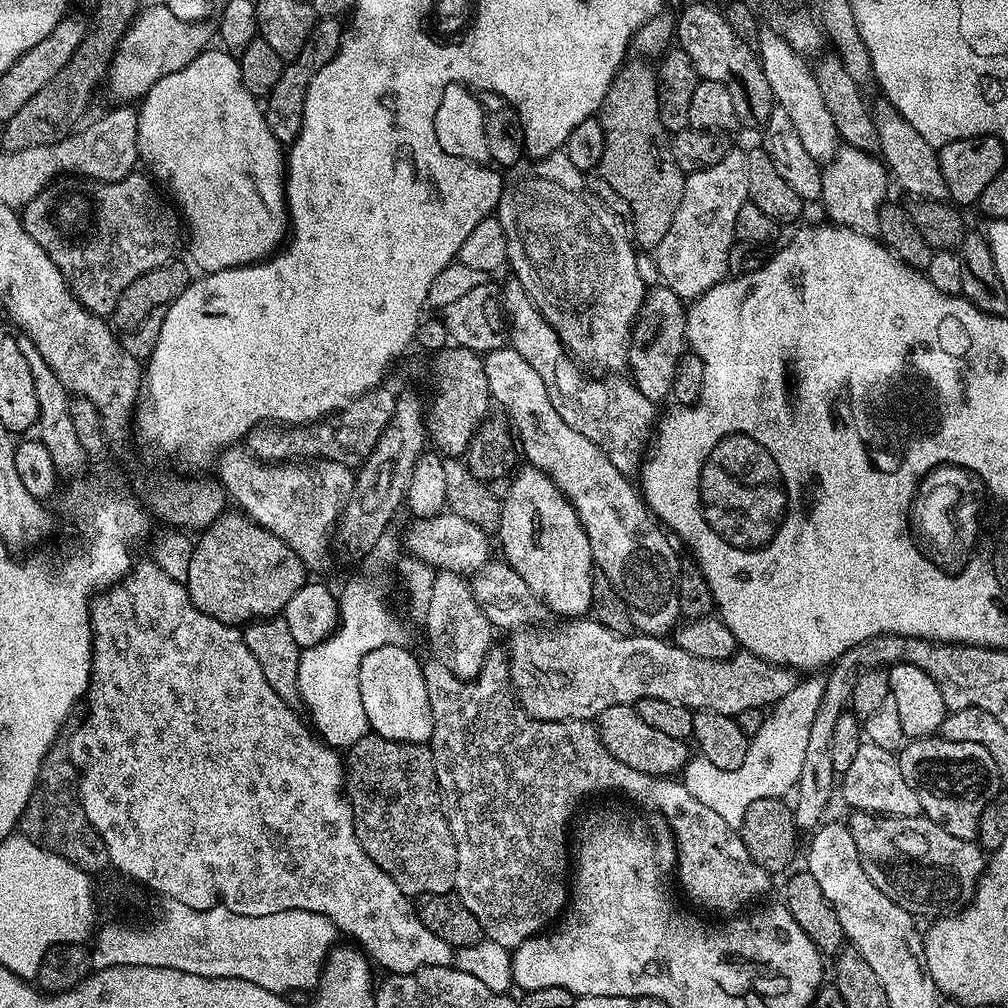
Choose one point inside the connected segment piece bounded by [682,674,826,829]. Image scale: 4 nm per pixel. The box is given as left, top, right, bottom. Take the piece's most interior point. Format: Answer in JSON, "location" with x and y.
{"location":[774,757]}

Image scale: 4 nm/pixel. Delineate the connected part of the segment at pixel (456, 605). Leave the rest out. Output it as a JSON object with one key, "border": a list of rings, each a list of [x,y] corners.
{"border":[[[437,571],[433,575],[424,607],[424,630],[433,661],[444,664],[460,679],[475,679],[493,645],[494,629],[474,602],[471,585],[467,579],[456,572]]]}

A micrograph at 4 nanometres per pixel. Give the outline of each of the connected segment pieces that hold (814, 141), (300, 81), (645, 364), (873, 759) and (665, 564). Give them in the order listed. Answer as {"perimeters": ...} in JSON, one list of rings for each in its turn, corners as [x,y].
{"perimeters":[[[[776,30],[761,31],[758,55],[762,70],[766,74],[766,82],[770,82],[773,101],[782,110],[786,110],[786,114],[790,114],[790,122],[794,122],[794,130],[798,130],[802,147],[810,154],[810,158],[814,158],[817,162],[831,160],[838,147],[838,137],[834,118],[830,118],[830,110],[826,110],[822,90],[818,90],[815,71],[809,66],[805,57],[795,52]]],[[[336,18],[317,19],[316,25],[306,38],[306,46],[302,46],[300,53],[285,63],[282,78],[278,78],[274,90],[268,92],[266,103],[263,105],[264,117],[270,126],[270,134],[274,134],[274,138],[279,140],[281,145],[290,146],[298,138],[302,128],[302,110],[306,90],[314,74],[318,74],[318,70],[322,70],[322,66],[326,66],[326,62],[334,58],[342,38],[346,35],[345,25],[340,23],[341,21]]],[[[652,286],[647,289],[640,314],[632,326],[632,341],[628,344],[627,362],[627,367],[632,368],[630,380],[643,396],[654,402],[661,402],[660,400],[666,399],[672,392],[680,355],[686,352],[685,315],[685,301],[680,300],[674,290]]],[[[862,742],[858,746],[858,755],[850,770],[842,774],[838,792],[844,795],[849,809],[858,812],[871,812],[874,816],[919,816],[921,815],[918,794],[910,790],[910,782],[902,778],[902,766],[897,753],[882,750],[882,746]]],[[[505,346],[487,353],[483,361],[491,403],[504,411],[503,419],[515,443],[516,440],[520,443],[528,459],[525,461],[548,475],[576,511],[589,539],[595,567],[604,573],[618,598],[622,598],[630,610],[633,629],[645,636],[663,637],[664,631],[668,627],[671,629],[680,616],[678,596],[682,564],[676,561],[669,533],[649,512],[637,485],[621,474],[618,466],[614,466],[590,438],[562,422],[558,410],[554,410],[550,402],[550,394],[546,394],[546,382],[542,382],[538,370],[534,370],[518,350]]]]}

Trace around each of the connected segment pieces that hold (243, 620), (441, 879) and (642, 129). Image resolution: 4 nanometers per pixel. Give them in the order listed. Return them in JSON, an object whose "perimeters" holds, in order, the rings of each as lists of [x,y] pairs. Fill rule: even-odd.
{"perimeters":[[[[243,514],[235,515],[221,516],[195,537],[186,587],[194,606],[198,606],[202,614],[210,614],[210,618],[218,618],[224,624],[243,626],[253,620],[281,615],[286,602],[290,602],[290,598],[309,579],[310,573],[302,558],[298,558],[298,554],[294,554],[294,550],[290,550],[282,538],[270,534],[270,530],[255,524]]],[[[375,734],[358,738],[358,742],[354,742],[354,746],[347,749],[346,752],[346,759],[344,760],[344,792],[347,795],[349,804],[352,806],[354,830],[356,831],[358,842],[362,846],[362,850],[366,850],[366,854],[383,872],[390,874],[390,878],[394,878],[394,882],[398,886],[398,890],[402,890],[402,894],[406,894],[410,898],[419,898],[429,896],[430,894],[447,896],[455,889],[456,843],[454,842],[454,834],[450,834],[450,826],[444,817],[444,805],[440,803],[440,787],[436,781],[431,747],[423,744],[407,744],[402,741],[391,741],[390,738],[380,737]]],[[[627,59],[612,79],[598,113],[606,138],[598,174],[628,203],[630,221],[636,231],[635,243],[641,249],[655,250],[666,238],[670,222],[674,222],[678,202],[682,202],[686,173],[677,166],[669,133],[658,118],[656,68],[648,65],[651,63],[647,59],[632,59]]]]}

